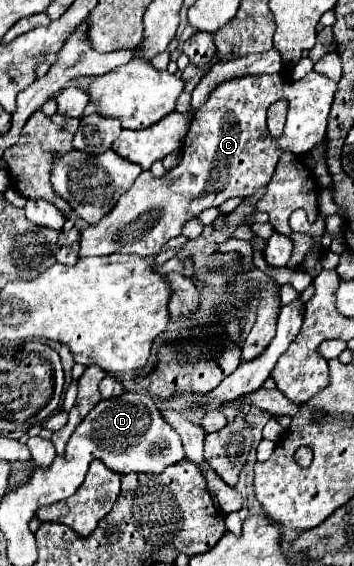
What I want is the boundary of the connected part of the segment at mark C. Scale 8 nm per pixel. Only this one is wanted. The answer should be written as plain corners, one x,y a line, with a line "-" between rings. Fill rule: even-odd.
309,72
299,82
283,80
279,74
267,74
267,76
241,76
219,84
215,90
211,90
205,104
193,114
193,120
181,150
181,162
173,170
165,172
161,178
155,178
149,170
143,172
135,180
131,190
119,198
117,206
99,224
87,226
81,230
79,256
107,256
113,252
155,256
167,240
181,236
185,222
199,216
203,210
221,206
225,200
235,196
251,196
255,190
267,186
283,150
295,156
303,156
313,146
323,142
335,86
337,84
333,80
329,80
319,72
-
277,100
287,102
288,112
282,137
273,140
267,130
267,108

